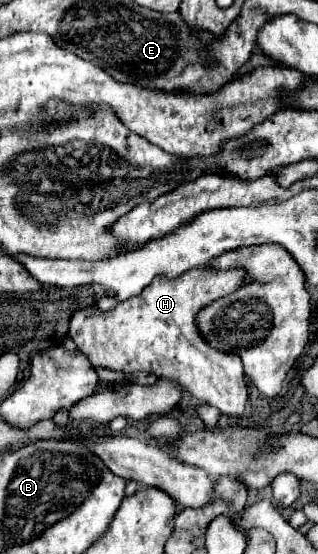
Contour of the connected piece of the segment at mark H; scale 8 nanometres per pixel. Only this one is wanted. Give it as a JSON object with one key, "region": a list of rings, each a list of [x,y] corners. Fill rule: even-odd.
{"region":[[[196,267],[176,279],[154,279],[154,283],[148,285],[142,291],[142,295],[126,299],[106,313],[94,309],[94,307],[78,309],[70,319],[68,335],[70,335],[70,339],[74,339],[78,349],[88,355],[88,359],[92,361],[94,367],[118,371],[118,373],[124,373],[126,377],[130,377],[132,373],[138,373],[138,371],[152,371],[158,377],[166,377],[166,379],[180,383],[192,397],[218,407],[222,415],[238,417],[244,413],[246,399],[248,399],[246,379],[244,379],[240,357],[220,353],[220,351],[212,349],[208,343],[204,343],[202,335],[196,333],[196,315],[198,315],[200,307],[236,291],[236,287],[240,287],[242,283],[244,283],[244,271],[240,271],[240,269],[216,271],[210,267]]]}

